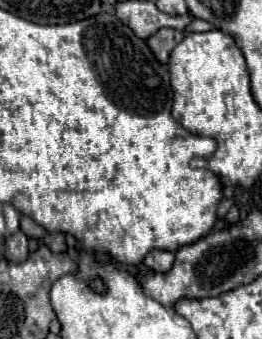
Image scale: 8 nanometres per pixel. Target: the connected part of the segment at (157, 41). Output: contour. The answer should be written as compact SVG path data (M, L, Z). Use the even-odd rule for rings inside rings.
M165 27L165 29L159 29L153 37L149 37L147 39L147 45L153 51L153 55L157 57L157 61L161 61L163 65L167 65L169 53L173 51L173 47L177 43L181 43L181 39L183 39L183 31Z

